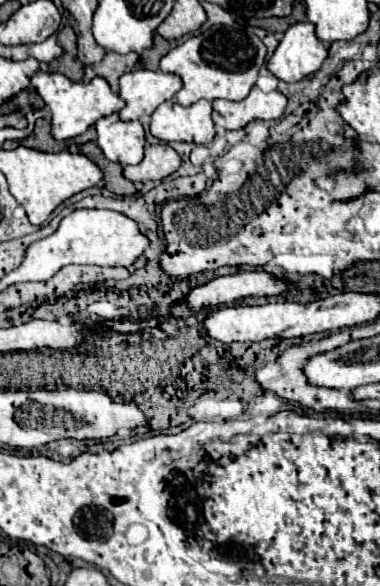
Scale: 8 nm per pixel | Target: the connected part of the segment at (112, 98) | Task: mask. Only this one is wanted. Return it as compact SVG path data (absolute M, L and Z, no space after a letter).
M39 70L31 78L31 86L37 90L37 94L43 98L43 102L51 110L51 132L53 132L53 138L57 138L57 140L69 140L69 138L83 134L99 118L119 112L125 106L125 102L119 98L119 94L115 94L109 88L107 80L103 80L103 78L93 78L91 82L81 84L81 82L71 82L63 74Z

